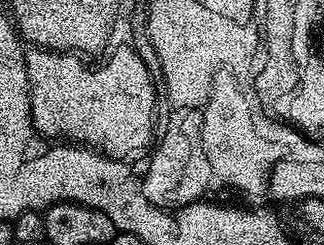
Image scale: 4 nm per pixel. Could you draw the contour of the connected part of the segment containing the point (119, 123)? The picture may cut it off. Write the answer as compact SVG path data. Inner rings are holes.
M118 51L117 54L113 54L114 59L111 60L107 68L100 69L99 73L84 72L83 67L79 67L79 64L75 61L56 56L43 56L43 53L32 53L31 59L28 61L28 67L30 69L30 84L32 85L32 96L35 96L35 120L37 125L37 133L41 136L49 136L55 138L61 142L70 142L79 146L90 148L95 144L103 146L107 152L111 154L125 154L129 150L135 150L139 148L139 145L147 143L147 136L150 131L151 123L151 86L150 80L147 78L147 73L143 71L143 65L139 64L139 60L135 60L135 56L131 56L129 51Z

